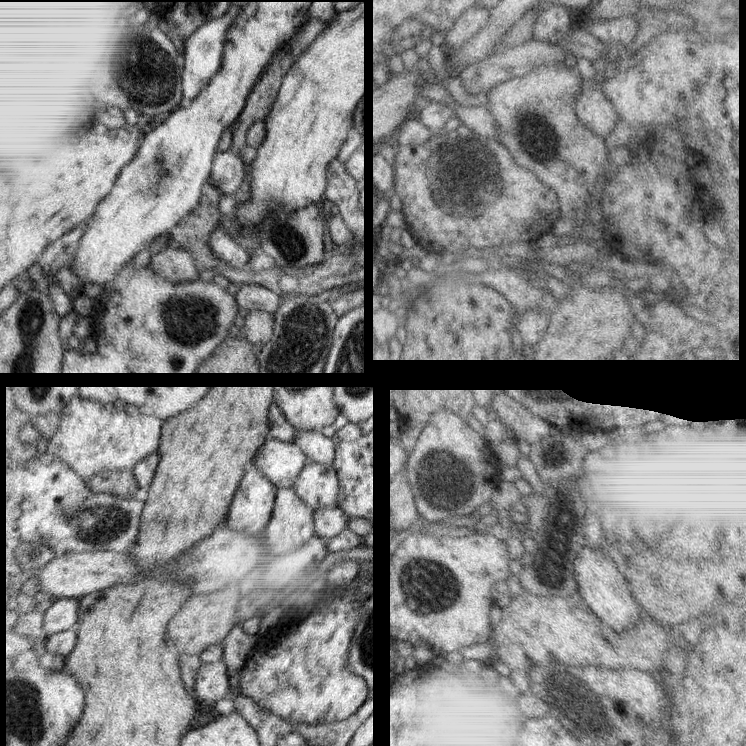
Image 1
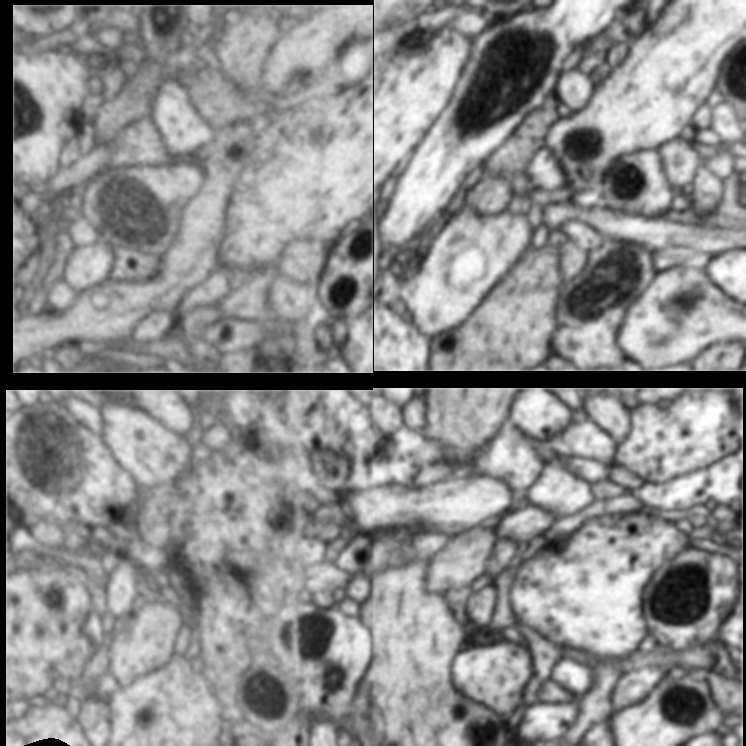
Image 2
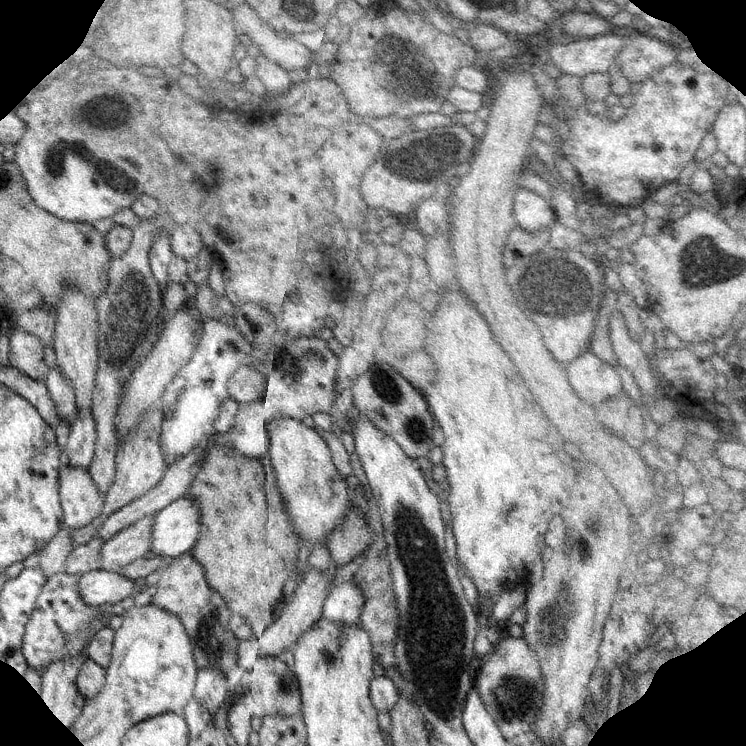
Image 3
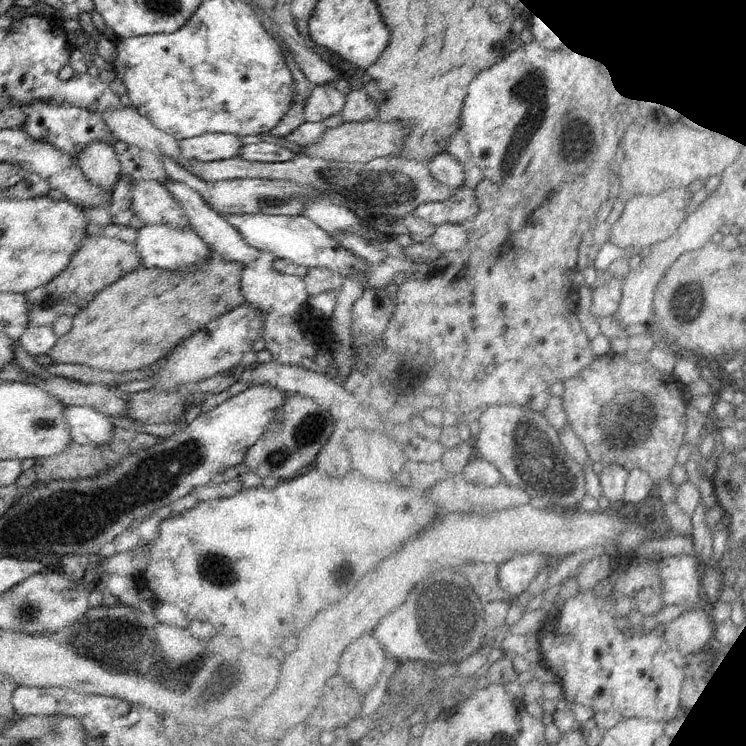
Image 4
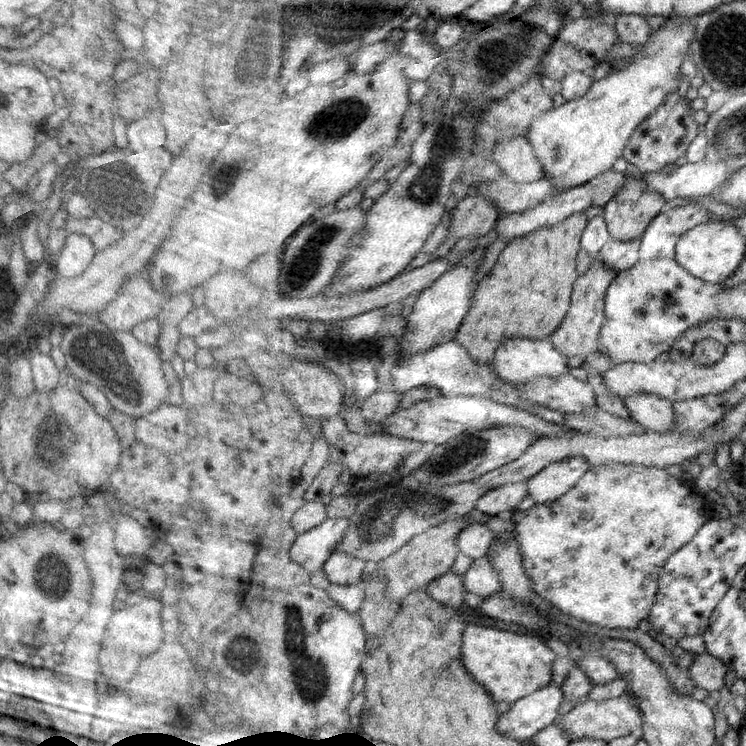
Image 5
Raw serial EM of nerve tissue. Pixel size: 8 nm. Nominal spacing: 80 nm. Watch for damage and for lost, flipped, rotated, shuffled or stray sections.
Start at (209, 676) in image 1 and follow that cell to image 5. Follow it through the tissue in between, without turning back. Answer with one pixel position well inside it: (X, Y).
(482, 580)

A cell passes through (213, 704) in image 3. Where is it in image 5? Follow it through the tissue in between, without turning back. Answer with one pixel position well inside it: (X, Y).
(620, 257)

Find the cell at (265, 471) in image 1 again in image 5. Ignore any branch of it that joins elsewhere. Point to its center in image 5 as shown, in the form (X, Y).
(520, 360)

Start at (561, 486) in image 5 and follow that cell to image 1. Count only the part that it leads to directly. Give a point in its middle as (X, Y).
(291, 525)

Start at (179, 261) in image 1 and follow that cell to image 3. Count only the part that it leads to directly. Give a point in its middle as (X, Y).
(344, 543)

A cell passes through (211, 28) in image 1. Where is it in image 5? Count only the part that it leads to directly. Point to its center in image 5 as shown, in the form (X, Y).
(500, 2)

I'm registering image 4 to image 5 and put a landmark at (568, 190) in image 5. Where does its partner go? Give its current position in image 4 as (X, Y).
(52, 384)

